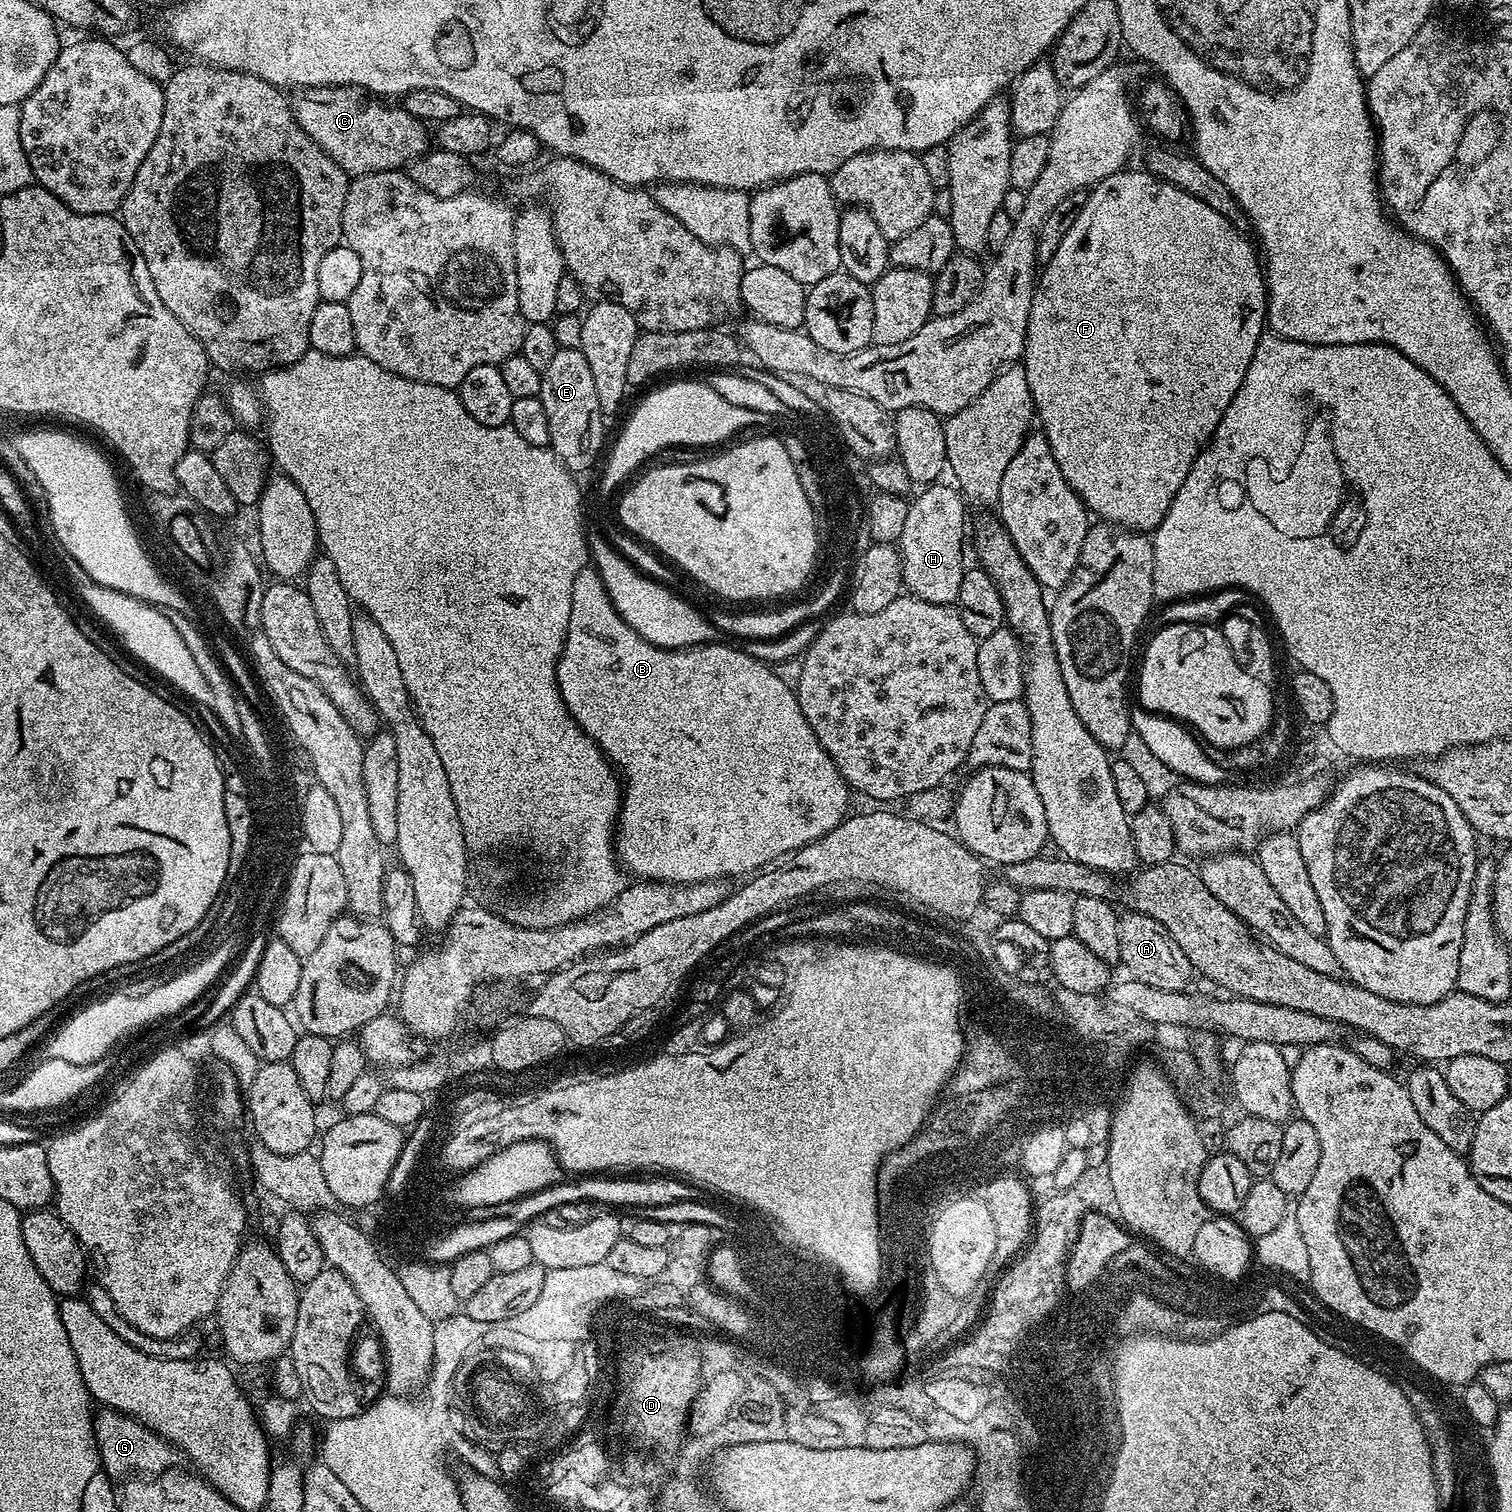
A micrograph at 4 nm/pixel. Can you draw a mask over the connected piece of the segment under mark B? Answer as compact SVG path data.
M592 566L578 570L578 578L574 578L574 594L570 594L570 602L572 603L570 606L570 626L566 630L566 642L564 643L562 654L560 655L560 661L556 667L556 681L560 687L562 702L566 706L568 713L574 718L576 725L578 725L578 727L581 728L602 751L604 751L608 761L611 762L613 768L615 768L617 773L622 777L622 803L620 805L620 819L614 837L614 851L618 857L619 863L623 865L627 871L629 868L629 870L636 875L633 877L639 878L644 882L671 882L673 884L697 884L703 880L724 880L725 878L729 878L728 876L740 876L739 878L744 878L749 874L755 873L757 870L763 870L769 867L773 862L779 861L781 858L796 852L799 848L822 838L826 834L830 834L836 826L843 823L845 815L849 811L848 796L850 797L850 789L848 783L842 778L842 774L834 766L830 754L826 754L822 742L818 742L814 730L810 730L810 722L806 722L806 714L802 714L802 710L798 706L798 698L796 697L793 685L789 683L789 681L787 684L787 682L775 672L775 670L777 670L775 667L769 666L761 660L756 660L743 647L731 648L730 645L718 644L719 642L711 642L699 647L678 648L675 650L670 648L659 648L658 645L654 645L647 641L646 638L638 635L638 633L620 617L619 613L615 610L615 606L613 606L611 602L611 598L608 597L607 590L605 590L603 586L602 578Z

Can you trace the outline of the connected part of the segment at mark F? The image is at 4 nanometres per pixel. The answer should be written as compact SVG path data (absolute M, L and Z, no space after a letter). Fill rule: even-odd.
M1125 170L1107 176L1106 179L1100 181L1087 193L1084 204L1081 206L1081 213L1078 214L1074 226L1067 231L1054 256L1043 265L1036 281L1036 293L1032 296L1026 342L1024 343L1022 363L1026 370L1026 382L1030 382L1032 407L1038 417L1039 427L1042 429L1045 438L1050 442L1054 462L1058 462L1058 470L1062 470L1062 478L1066 478L1066 482L1070 482L1070 486L1080 496L1080 500L1088 507L1089 513L1096 515L1097 512L1100 515L1097 517L1101 521L1118 524L1122 528L1131 528L1134 532L1145 534L1155 530L1162 522L1162 518L1166 518L1166 510L1170 510L1170 502L1174 502L1178 490L1182 490L1182 482L1186 482L1186 474L1190 474L1192 464L1196 461L1196 455L1200 453L1201 447L1211 440L1218 422L1222 422L1222 414L1226 414L1226 406L1230 406L1230 402L1234 402L1234 394L1238 394L1238 386L1242 386L1242 378L1246 378L1246 370L1250 370L1250 358L1254 358L1254 350L1258 346L1260 337L1265 335L1268 314L1266 276L1262 271L1262 264L1258 259L1258 252L1253 241L1251 239L1248 241L1244 235L1245 233L1241 229L1236 228L1226 218L1222 218L1222 214L1218 214L1218 210L1210 210L1210 206L1206 206L1206 202L1198 202L1198 198L1194 198L1194 194L1186 194L1186 190L1178 190L1178 186L1170 186L1165 180L1159 180L1157 176L1153 176L1147 170L1141 170L1141 172Z

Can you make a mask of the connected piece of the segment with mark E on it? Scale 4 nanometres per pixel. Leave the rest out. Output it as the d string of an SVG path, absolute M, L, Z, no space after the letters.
M557 348L550 366L540 373L540 401L546 410L546 422L550 425L550 442L556 443L560 461L573 474L589 471L589 460L596 452L600 441L600 421L598 393L594 387L594 377L586 362L586 354L580 348Z

